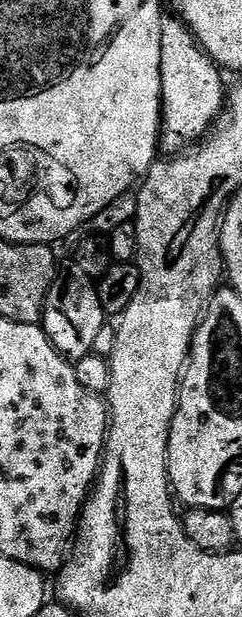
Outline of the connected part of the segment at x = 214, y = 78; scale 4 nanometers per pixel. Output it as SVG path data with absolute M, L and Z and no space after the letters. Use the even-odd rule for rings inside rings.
M177 17L171 19L171 23L169 20L160 33L162 82L160 147L163 152L178 153L187 145L201 140L217 123L219 115L224 110L224 91L222 95L223 72L218 64L203 51L198 38L181 19Z

